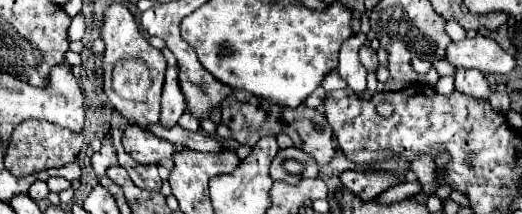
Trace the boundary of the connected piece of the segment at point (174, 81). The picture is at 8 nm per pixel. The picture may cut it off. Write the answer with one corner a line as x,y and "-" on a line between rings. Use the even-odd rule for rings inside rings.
168,67
166,69
166,81
164,81
164,91
162,91
162,115
160,115
160,123
170,129
172,125
178,123
180,115
186,109
186,101
184,95
178,87
178,71
176,67

